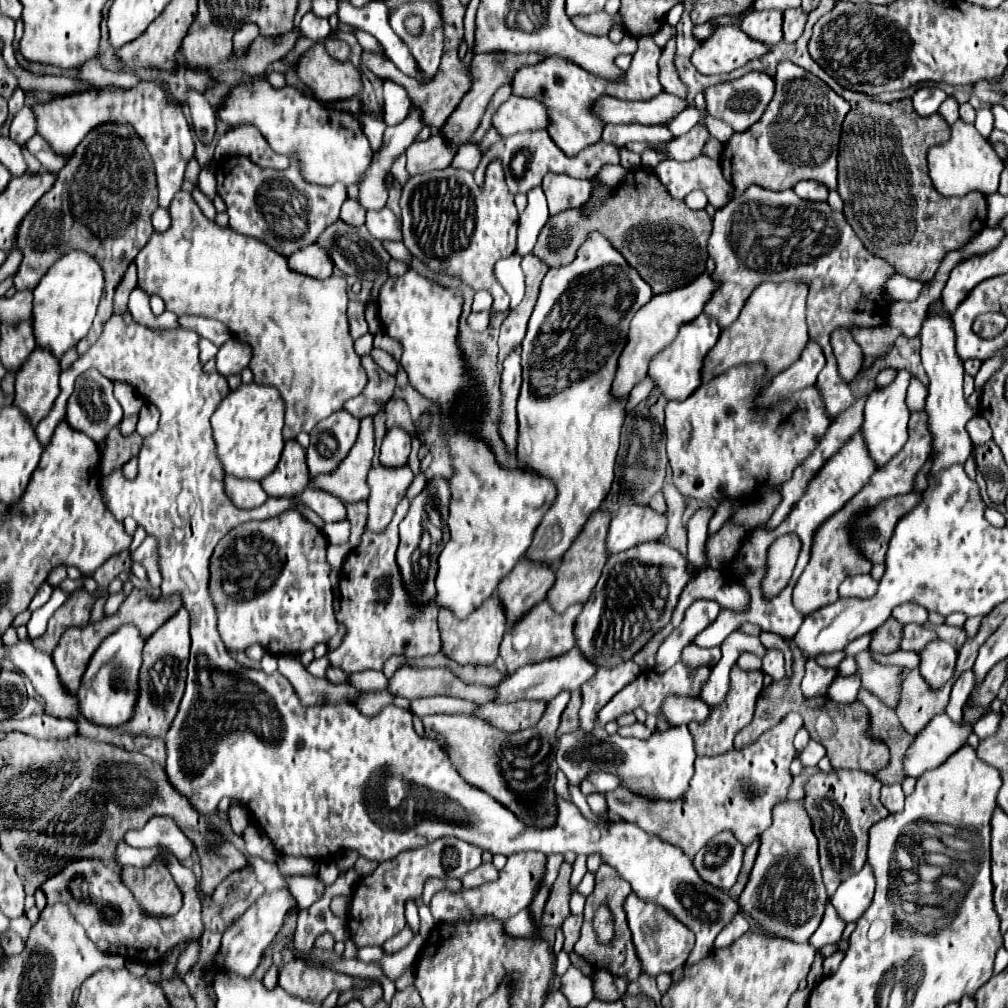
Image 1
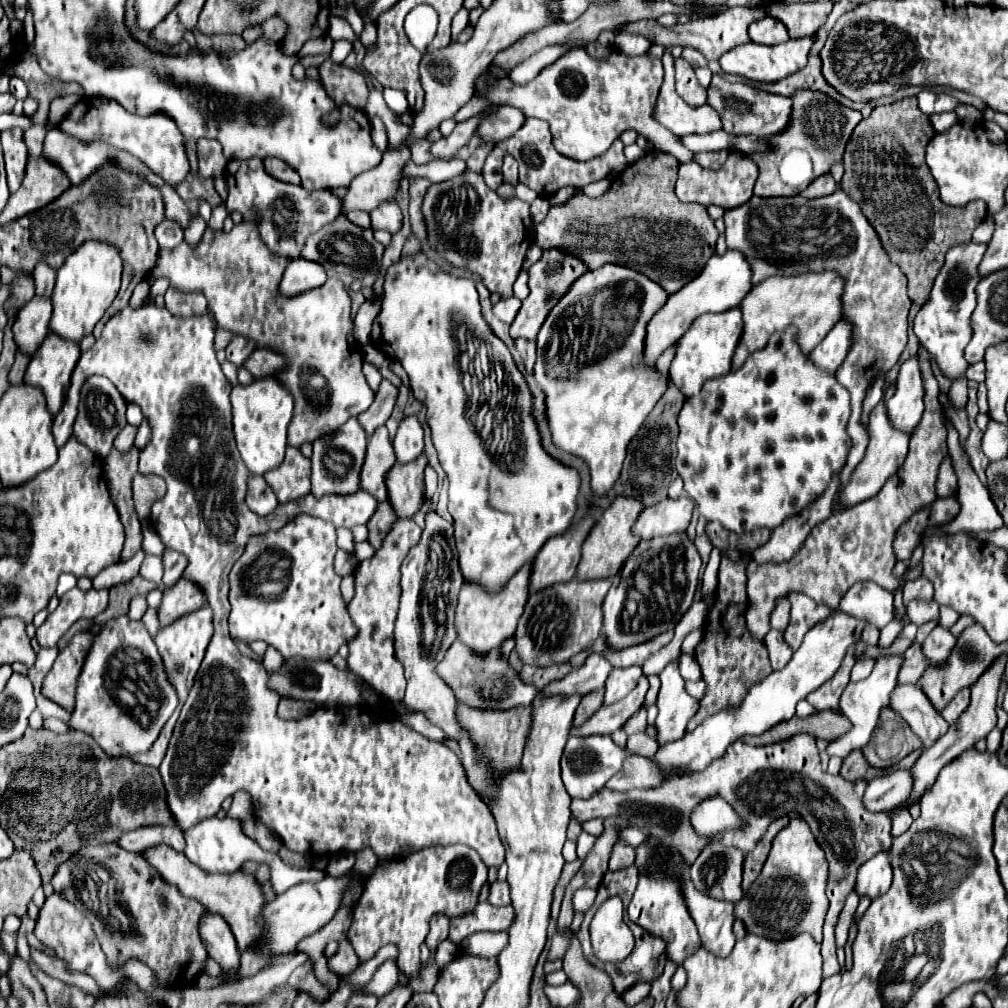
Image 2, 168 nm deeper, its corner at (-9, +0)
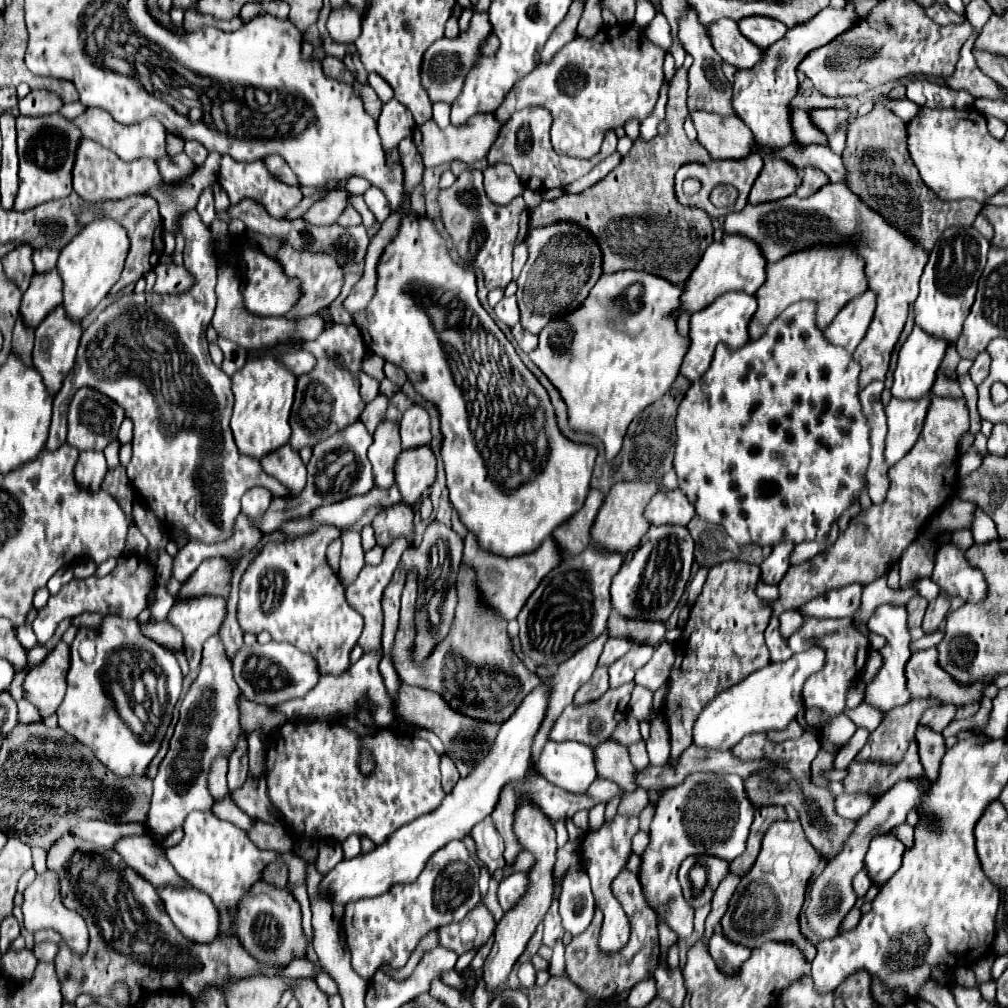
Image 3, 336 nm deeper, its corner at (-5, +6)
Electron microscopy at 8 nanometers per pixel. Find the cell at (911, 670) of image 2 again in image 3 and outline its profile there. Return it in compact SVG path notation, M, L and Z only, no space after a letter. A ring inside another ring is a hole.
M937 648L915 652L905 668L907 690L911 698L933 698L947 704L963 706L969 702L979 702L983 692L983 682L959 684L953 680L937 660Z

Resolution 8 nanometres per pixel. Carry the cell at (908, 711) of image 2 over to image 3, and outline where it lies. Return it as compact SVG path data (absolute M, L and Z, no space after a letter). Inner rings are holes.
M919 728L915 738L917 738L917 744L919 744L919 756L921 756L921 764L927 772L927 778L931 782L935 782L939 778L941 758L945 754L943 736L937 734L937 732L929 732L929 728Z

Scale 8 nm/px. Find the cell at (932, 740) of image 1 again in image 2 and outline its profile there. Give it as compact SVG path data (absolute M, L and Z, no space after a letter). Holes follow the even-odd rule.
M911 768L895 770L885 776L877 776L869 782L863 802L869 810L883 810L889 812L899 802L909 798L913 790L913 774Z

